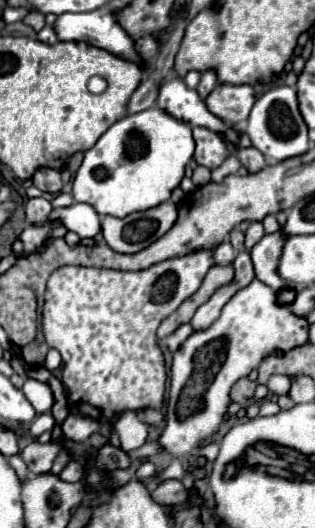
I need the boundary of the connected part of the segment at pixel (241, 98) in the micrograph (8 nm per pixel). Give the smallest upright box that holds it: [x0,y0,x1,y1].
[205,85,255,123]

